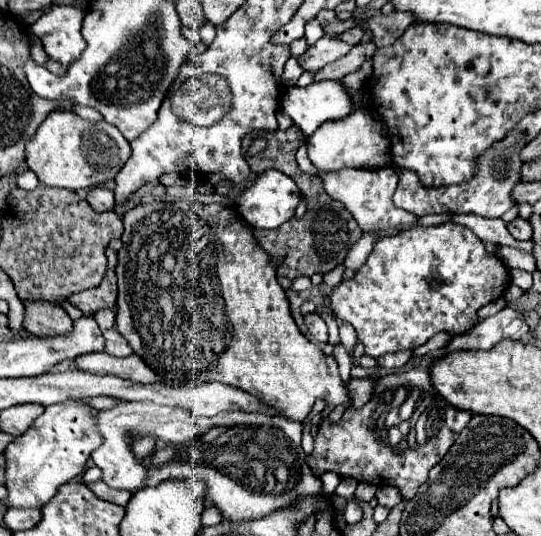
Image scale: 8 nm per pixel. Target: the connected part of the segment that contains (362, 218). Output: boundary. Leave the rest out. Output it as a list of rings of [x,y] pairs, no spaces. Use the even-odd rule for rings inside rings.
[[[302,144],[298,148],[298,166],[300,166],[300,170],[304,170],[308,174],[320,176],[326,192],[334,200],[342,202],[352,212],[352,216],[356,218],[358,226],[364,232],[378,232],[378,230],[390,228],[390,226],[402,226],[408,230],[408,228],[416,226],[416,216],[402,208],[396,208],[392,202],[392,194],[398,186],[398,174],[394,168],[386,166],[386,168],[378,168],[378,170],[338,170],[334,174],[318,174],[314,170],[314,166],[310,166],[310,160],[306,156],[306,144]]]

